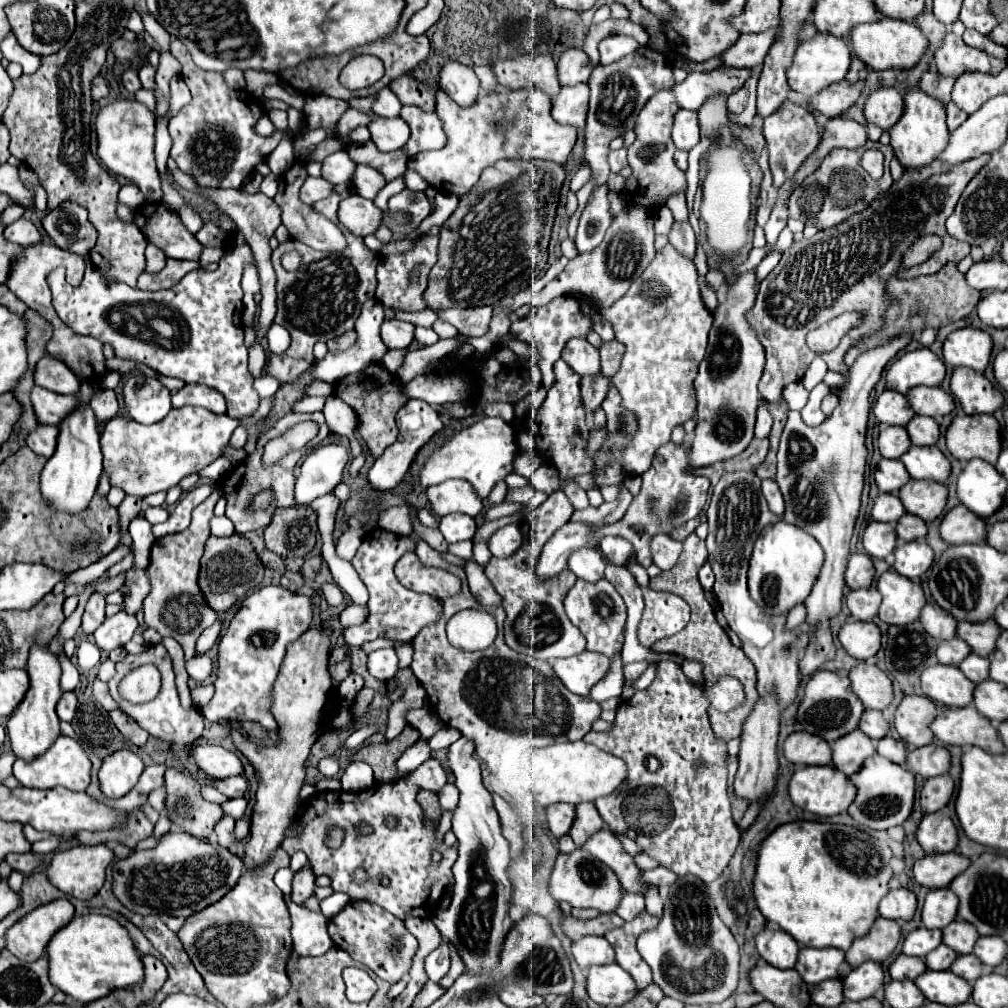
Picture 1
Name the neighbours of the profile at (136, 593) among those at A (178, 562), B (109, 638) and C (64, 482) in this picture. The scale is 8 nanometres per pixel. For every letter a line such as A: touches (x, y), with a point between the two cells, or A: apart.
A: touches (149, 589)
B: touches (128, 613)
C: apart

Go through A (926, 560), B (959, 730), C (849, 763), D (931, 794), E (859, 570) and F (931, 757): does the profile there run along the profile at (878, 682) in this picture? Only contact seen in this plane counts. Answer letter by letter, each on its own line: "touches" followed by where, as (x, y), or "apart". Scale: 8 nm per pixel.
A: apart
B: apart
C: apart
D: apart
E: apart
F: apart

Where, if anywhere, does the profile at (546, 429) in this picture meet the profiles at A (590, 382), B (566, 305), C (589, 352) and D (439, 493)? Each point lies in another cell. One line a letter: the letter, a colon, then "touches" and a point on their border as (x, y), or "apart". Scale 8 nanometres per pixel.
A: touches (581, 399)
B: touches (553, 373)
C: touches (571, 367)
D: apart

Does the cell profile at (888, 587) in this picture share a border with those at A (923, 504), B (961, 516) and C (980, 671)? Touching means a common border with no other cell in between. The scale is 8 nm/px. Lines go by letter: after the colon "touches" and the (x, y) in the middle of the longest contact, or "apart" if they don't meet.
A: apart
B: apart
C: apart

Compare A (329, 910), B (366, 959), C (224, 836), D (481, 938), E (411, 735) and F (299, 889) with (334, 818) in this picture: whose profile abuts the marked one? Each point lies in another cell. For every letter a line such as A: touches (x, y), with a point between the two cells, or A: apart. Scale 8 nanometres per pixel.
A: touches (344, 893)
B: touches (380, 907)
C: apart
D: touches (453, 865)
E: touches (387, 782)
F: touches (312, 868)

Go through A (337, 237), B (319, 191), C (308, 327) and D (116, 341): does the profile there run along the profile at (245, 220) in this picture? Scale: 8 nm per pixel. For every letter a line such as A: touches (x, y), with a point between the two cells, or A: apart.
A: touches (279, 208)
B: apart
C: touches (275, 285)
D: touches (252, 252)

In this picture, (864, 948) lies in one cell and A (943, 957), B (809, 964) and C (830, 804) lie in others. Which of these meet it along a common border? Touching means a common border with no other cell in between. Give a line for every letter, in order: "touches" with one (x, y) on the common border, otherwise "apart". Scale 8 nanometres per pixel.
A: apart
B: touches (847, 961)
C: apart

